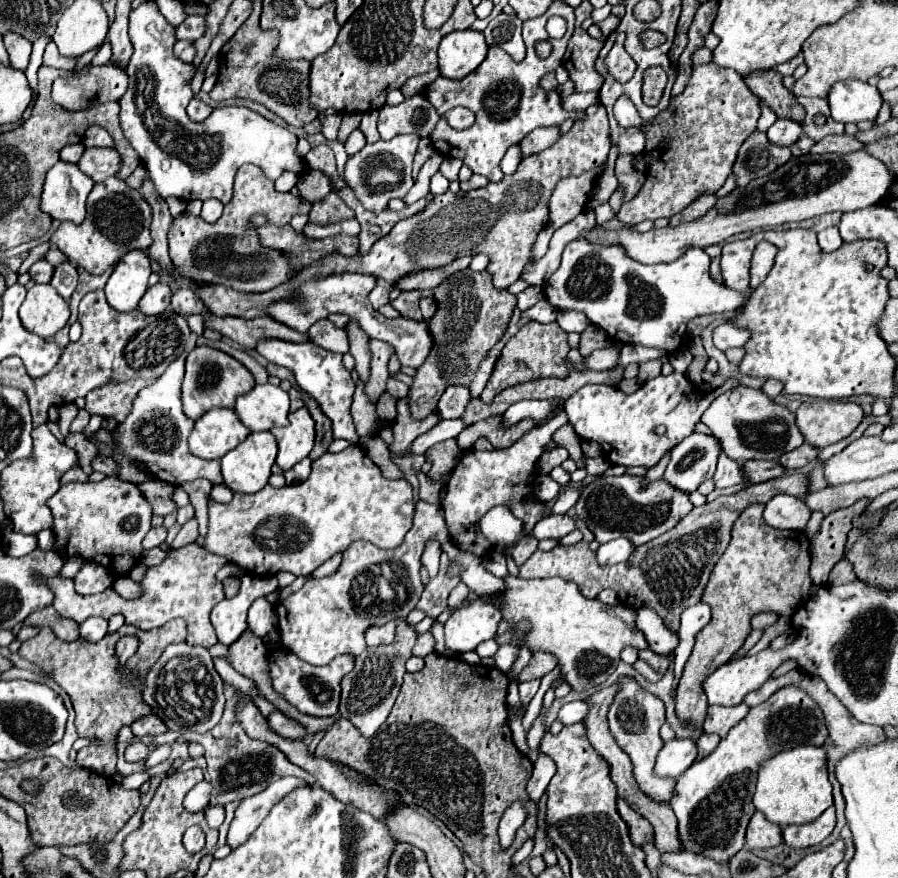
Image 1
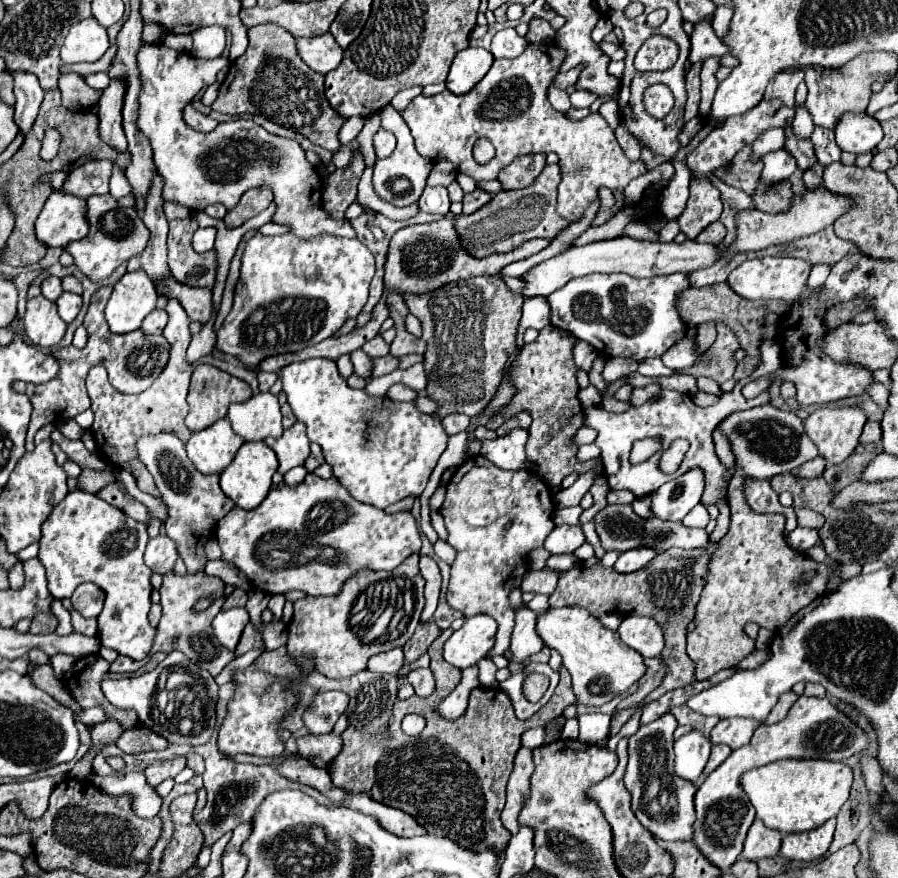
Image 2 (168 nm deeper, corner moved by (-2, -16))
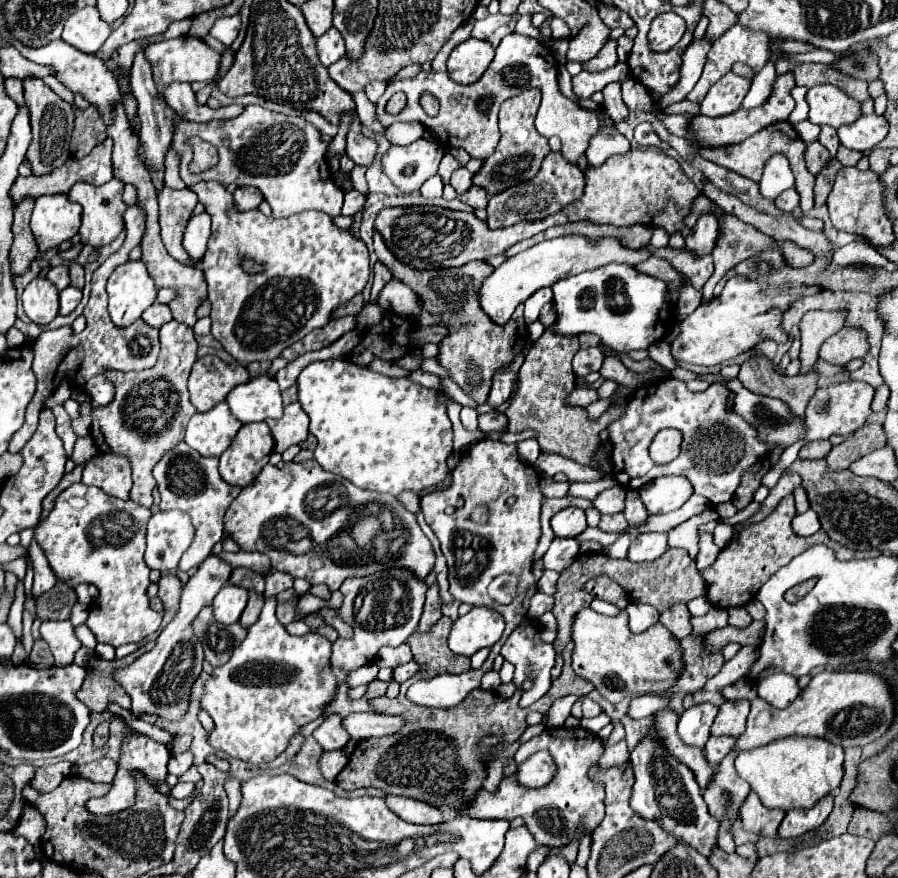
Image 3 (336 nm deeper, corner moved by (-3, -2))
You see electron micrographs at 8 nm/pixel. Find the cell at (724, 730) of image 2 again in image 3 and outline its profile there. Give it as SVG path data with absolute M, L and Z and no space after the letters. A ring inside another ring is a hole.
M735 700L735 702L725 702L719 708L719 714L711 726L713 736L733 736L737 738L739 734L745 732L745 720L749 714L749 702L747 700Z

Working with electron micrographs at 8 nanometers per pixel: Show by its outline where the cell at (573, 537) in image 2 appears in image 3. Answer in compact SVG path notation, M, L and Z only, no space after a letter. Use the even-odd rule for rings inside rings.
M565 508L551 518L551 528L559 538L577 538L585 528L585 512L579 508Z

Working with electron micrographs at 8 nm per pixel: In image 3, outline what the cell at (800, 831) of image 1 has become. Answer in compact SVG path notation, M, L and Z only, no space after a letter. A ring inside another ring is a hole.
M833 796L821 798L809 810L789 810L779 826L779 838L797 838L809 830L817 830L833 810Z

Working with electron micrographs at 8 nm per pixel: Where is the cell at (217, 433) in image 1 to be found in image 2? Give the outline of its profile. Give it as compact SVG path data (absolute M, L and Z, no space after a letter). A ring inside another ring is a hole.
M220 418L206 430L192 432L186 442L186 452L202 474L220 474L234 460L242 444L244 440L232 430L230 420Z

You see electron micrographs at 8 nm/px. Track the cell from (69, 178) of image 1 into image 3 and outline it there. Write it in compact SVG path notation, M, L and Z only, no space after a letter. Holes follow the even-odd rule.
M67 194L39 196L31 216L31 230L39 250L49 250L71 240L81 224L83 208L67 198Z

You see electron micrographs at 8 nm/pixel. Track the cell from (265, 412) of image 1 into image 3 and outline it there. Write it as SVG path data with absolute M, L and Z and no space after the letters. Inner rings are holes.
M267 374L251 378L247 384L235 386L227 394L227 404L233 416L237 416L243 424L265 422L267 418L279 420L283 412L279 384Z

